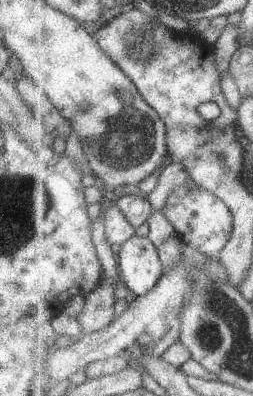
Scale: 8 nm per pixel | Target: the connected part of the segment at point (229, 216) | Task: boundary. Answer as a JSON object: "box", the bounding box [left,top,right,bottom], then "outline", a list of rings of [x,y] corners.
{"box":[163,185,235,256],"outline":[[[190,185],[175,189],[163,212],[188,245],[202,250],[209,256],[220,256],[233,233],[235,217],[230,206],[219,195],[201,186]]]}

